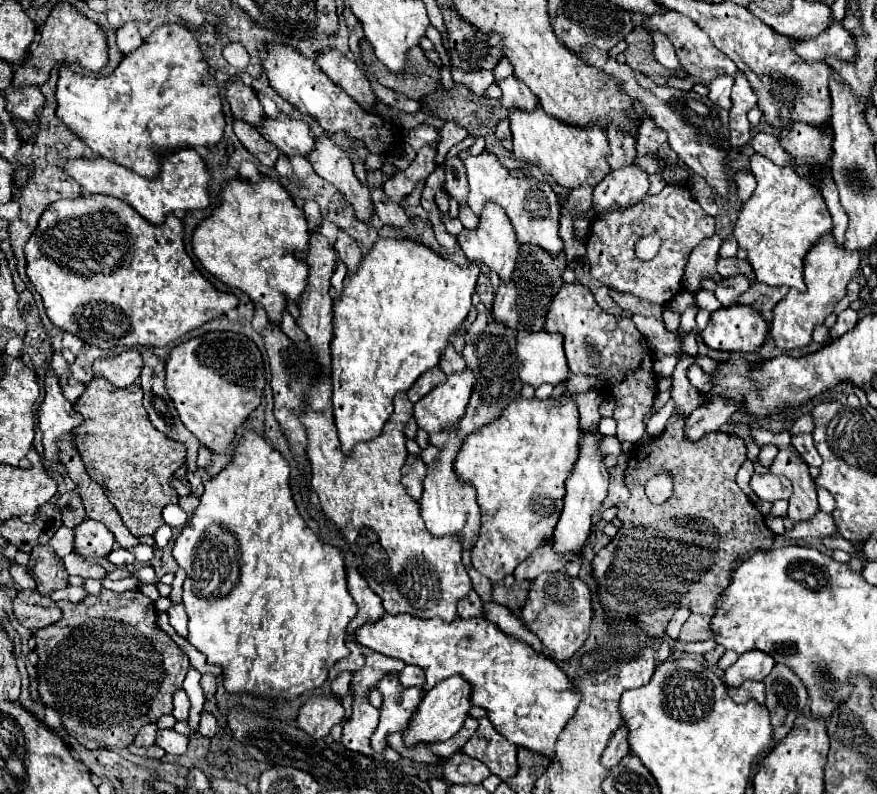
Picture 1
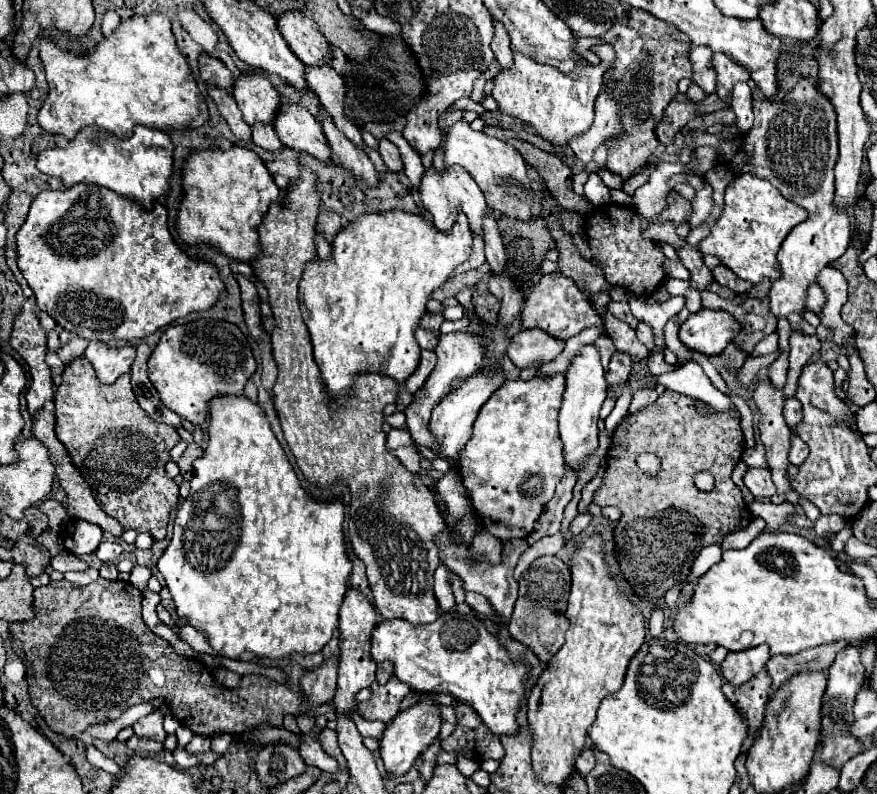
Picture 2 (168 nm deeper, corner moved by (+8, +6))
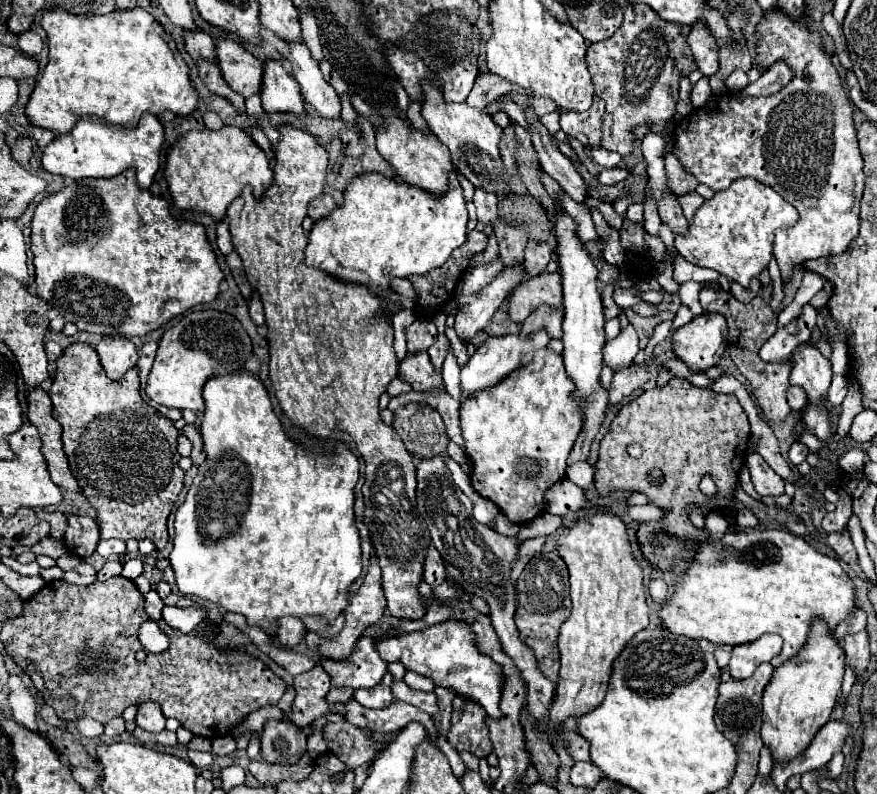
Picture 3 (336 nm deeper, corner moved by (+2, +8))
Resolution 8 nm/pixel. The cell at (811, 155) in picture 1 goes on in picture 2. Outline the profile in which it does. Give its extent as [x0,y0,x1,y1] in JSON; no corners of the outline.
[718,81,852,317]

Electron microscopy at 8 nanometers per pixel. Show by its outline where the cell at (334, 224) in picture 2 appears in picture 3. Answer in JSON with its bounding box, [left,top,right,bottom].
[308,193,336,221]

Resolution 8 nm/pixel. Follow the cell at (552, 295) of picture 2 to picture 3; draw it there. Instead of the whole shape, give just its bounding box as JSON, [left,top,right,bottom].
[508,273,562,323]

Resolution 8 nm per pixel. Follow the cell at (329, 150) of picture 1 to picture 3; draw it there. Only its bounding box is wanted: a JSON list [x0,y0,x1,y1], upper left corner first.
[260,59,306,117]

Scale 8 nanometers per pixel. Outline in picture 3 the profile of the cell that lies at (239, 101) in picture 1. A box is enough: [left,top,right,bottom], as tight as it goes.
[184,31,216,63]

